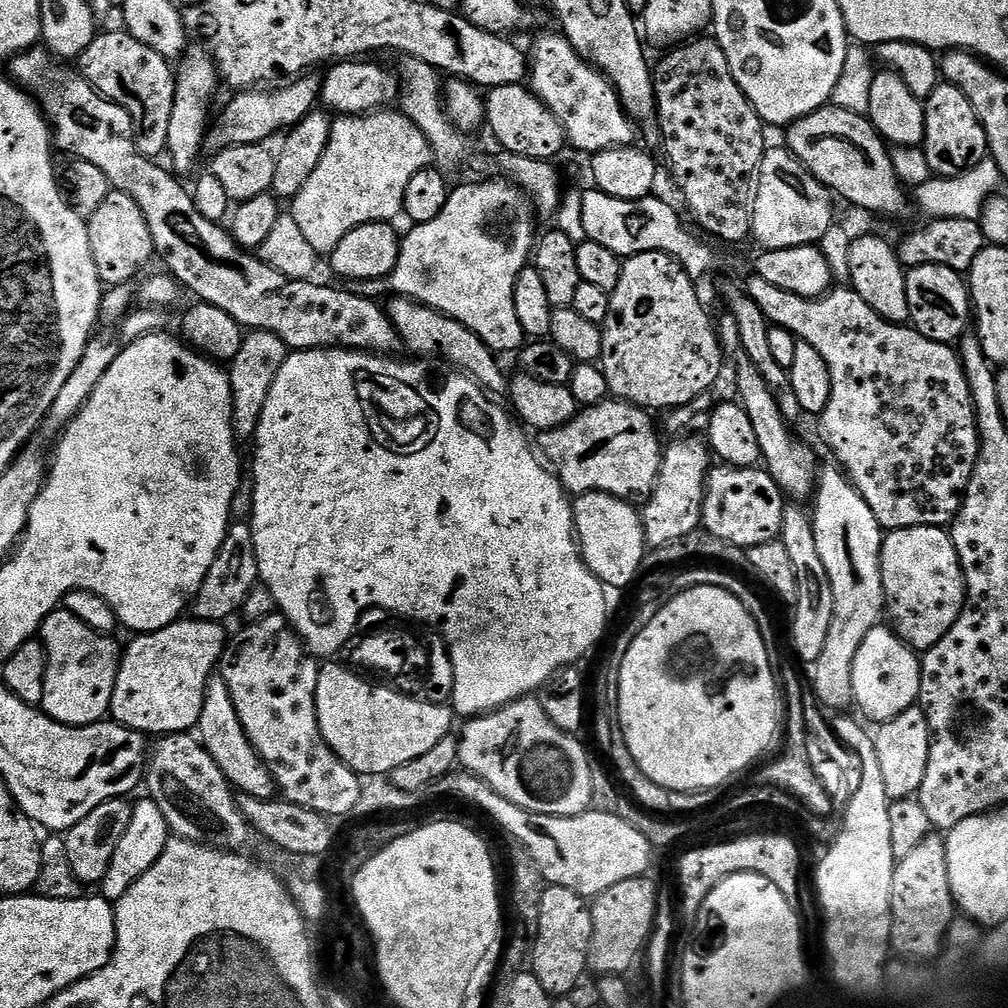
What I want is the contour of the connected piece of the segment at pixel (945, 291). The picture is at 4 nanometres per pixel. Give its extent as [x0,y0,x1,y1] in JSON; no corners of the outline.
[906,264,973,345]

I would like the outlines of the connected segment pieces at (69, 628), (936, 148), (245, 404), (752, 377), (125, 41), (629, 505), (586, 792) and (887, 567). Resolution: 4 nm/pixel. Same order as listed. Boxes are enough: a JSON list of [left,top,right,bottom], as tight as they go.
[[38,610,122,728],[922,82,988,178],[228,331,290,439],[715,315,818,503],[78,30,174,158],[572,492,646,589],[458,695,594,816],[880,527,964,654]]

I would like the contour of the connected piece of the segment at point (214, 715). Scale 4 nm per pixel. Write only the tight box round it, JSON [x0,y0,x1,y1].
[198,678,277,799]

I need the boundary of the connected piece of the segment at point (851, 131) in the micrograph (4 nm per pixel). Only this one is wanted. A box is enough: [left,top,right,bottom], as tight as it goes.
[787,106,906,216]

